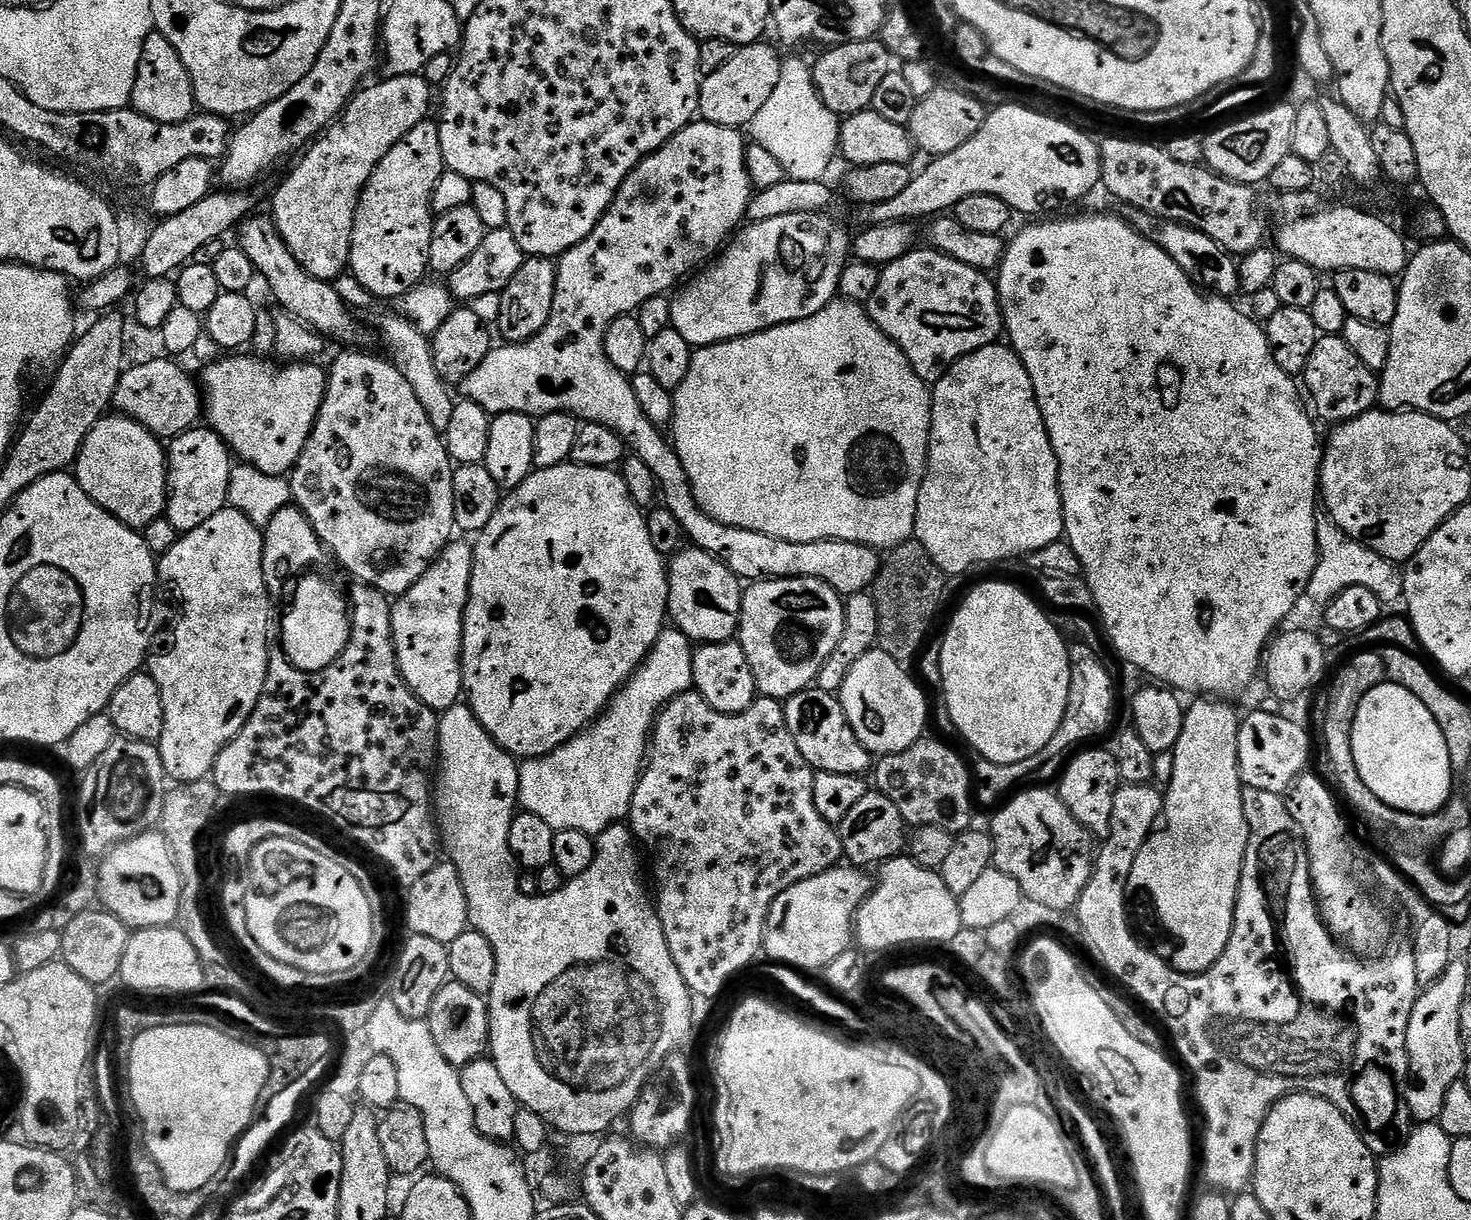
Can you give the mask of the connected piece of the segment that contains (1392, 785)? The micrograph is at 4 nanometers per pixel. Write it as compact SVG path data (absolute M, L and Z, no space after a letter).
M1385 682L1367 692L1364 702L1358 706L1356 717L1352 719L1350 740L1358 774L1366 786L1388 807L1418 816L1443 813L1449 807L1447 804L1452 796L1454 776L1450 752L1434 714L1410 690L1401 684Z

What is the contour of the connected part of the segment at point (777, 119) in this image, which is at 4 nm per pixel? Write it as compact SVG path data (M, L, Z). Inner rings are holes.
M796 60L793 64L781 63L778 86L774 94L758 110L752 119L750 136L761 144L784 167L785 173L793 180L824 180L832 159L837 159L840 147L841 121L822 102L812 81L809 61Z

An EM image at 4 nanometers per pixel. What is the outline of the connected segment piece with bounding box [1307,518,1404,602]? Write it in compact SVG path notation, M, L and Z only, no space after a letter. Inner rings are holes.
M1330 518L1317 523L1320 561L1308 583L1307 595L1316 600L1327 602L1333 600L1342 590L1350 586L1366 586L1366 590L1374 590L1381 602L1399 601L1404 594L1404 578L1401 569L1386 556L1381 556L1374 548L1360 543L1337 526Z

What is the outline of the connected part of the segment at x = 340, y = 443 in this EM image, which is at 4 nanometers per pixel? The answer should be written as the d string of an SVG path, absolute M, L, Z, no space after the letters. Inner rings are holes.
M344 352L329 367L326 372L328 385L324 391L324 401L320 407L320 413L316 419L316 425L312 427L310 438L302 450L296 467L290 473L292 485L292 500L295 506L304 512L306 518L312 523L313 530L324 548L336 556L336 560L359 583L368 584L377 588L389 598L399 598L426 574L426 570L436 561L444 549L453 543L452 532L457 531L456 511L454 510L454 461L448 454L448 446L444 443L443 435L438 431L437 425L426 414L422 402L418 402L418 394L414 392L414 386L410 386L399 368L391 359L383 360L380 356L371 356L368 352Z

